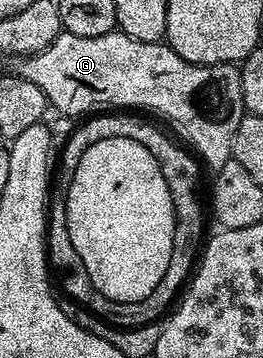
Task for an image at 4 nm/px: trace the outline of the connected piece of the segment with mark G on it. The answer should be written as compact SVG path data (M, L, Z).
M63 32L56 36L56 40L52 40L52 44L48 44L48 48L44 48L39 54L23 57L19 62L22 63L16 68L17 73L28 81L35 82L35 84L43 90L47 103L49 103L53 109L54 106L58 109L57 113L59 115L86 116L93 111L90 110L93 106L102 106L98 108L134 108L130 106L139 106L142 110L151 110L152 113L159 114L160 117L166 118L167 123L165 122L165 125L169 127L169 129L173 131L173 133L177 135L177 137L181 139L181 141L185 143L185 145L189 147L205 165L207 162L207 164L211 166L211 171L216 172L219 170L232 156L232 136L236 136L236 128L240 128L240 120L242 119L242 115L246 113L244 92L240 88L240 69L237 65L212 64L211 66L201 66L200 64L192 64L188 60L181 58L165 41L141 42L140 40L132 40L132 36L128 36L121 32L105 34L104 36L92 36L91 38Z

